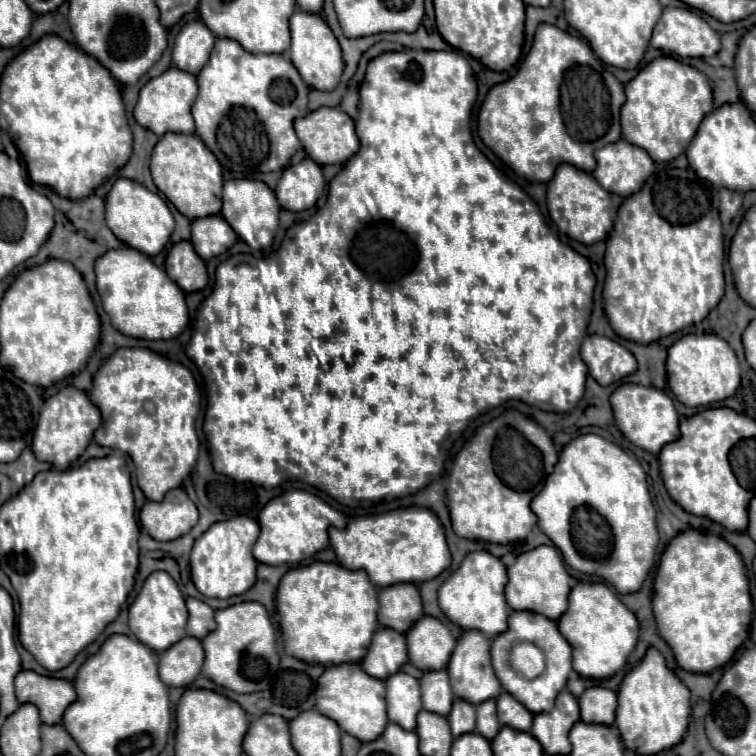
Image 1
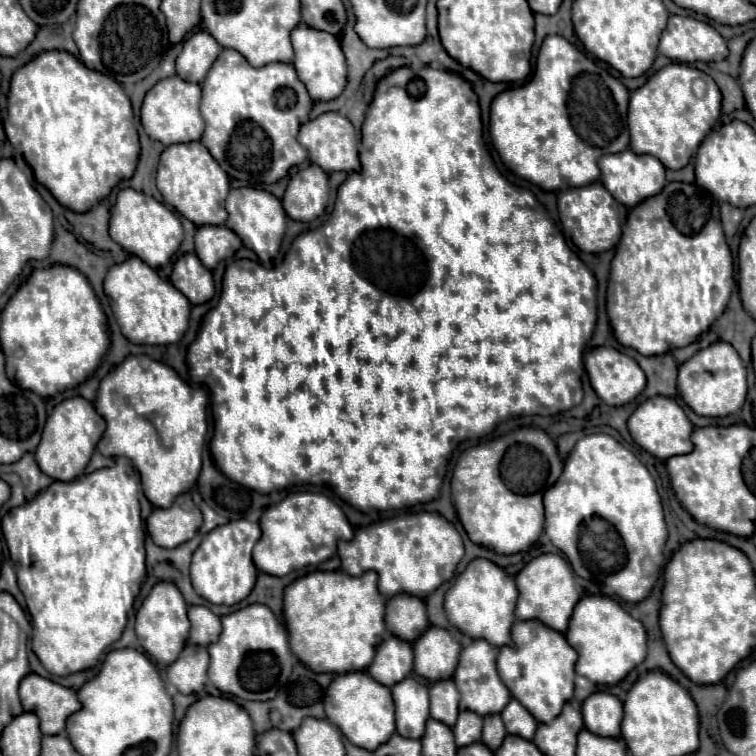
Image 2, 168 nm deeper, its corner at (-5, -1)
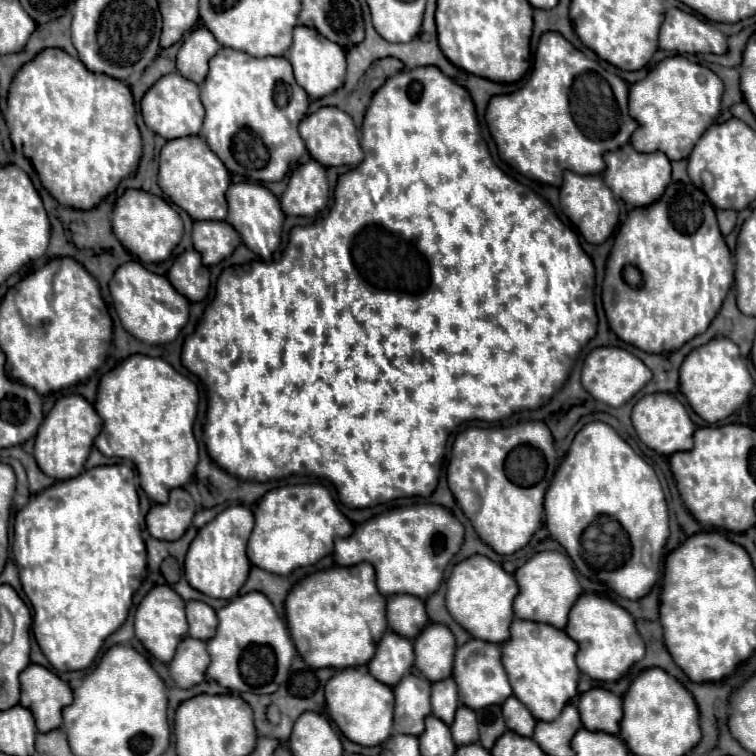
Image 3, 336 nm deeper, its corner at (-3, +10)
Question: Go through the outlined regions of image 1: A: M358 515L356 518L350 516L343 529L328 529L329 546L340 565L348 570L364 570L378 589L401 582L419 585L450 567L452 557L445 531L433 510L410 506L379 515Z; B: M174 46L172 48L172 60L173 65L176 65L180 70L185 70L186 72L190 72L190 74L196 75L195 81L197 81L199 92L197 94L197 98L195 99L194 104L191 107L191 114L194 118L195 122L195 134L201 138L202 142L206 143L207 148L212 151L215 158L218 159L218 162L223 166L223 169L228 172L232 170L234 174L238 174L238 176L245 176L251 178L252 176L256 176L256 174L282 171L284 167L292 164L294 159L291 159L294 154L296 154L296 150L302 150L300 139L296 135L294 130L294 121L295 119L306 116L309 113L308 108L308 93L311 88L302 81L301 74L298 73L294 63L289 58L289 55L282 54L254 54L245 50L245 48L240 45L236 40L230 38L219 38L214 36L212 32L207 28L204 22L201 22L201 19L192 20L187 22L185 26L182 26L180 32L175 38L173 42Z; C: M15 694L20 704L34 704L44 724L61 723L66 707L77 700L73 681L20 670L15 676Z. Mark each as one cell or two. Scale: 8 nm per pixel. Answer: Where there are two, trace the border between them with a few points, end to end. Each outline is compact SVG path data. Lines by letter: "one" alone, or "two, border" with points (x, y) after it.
A: one
B: two, border (217, 37), (207, 62), (196, 75)
C: one

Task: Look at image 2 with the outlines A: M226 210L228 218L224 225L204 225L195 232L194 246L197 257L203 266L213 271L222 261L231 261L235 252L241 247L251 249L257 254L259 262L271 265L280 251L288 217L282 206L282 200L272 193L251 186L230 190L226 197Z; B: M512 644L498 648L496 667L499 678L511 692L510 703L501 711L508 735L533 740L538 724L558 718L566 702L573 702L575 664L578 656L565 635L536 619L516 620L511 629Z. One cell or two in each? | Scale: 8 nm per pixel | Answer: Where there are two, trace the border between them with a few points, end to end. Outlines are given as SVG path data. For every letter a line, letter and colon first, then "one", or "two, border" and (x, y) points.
A: two, border (223, 225), (227, 226), (244, 246)
B: two, border (512, 698), (514, 697), (538, 723)

